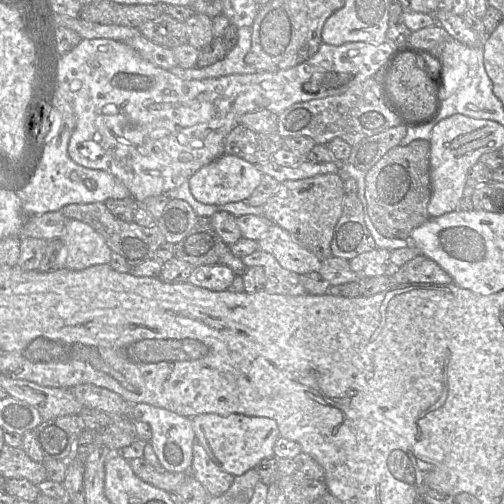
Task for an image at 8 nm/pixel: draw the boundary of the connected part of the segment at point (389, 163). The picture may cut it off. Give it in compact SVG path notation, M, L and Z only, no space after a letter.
M416 139L406 146L390 149L365 176L365 197L368 214L377 231L386 238L409 240L411 232L430 219L428 204L432 194L431 145L425 139Z

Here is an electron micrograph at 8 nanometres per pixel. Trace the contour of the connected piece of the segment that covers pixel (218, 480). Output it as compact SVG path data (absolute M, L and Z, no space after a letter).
M198 441L193 445L193 462L189 473L203 485L210 497L224 494L235 477L223 471Z

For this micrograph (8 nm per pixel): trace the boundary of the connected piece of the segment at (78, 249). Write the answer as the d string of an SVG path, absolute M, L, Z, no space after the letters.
M67 219L60 239L65 245L66 269L83 270L110 262L112 251L105 240L84 222Z

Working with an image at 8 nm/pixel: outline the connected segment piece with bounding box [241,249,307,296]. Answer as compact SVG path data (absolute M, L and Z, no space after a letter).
M258 249L241 259L247 268L263 267L266 276L264 287L266 292L289 296L307 294L300 275L283 268L273 255Z

